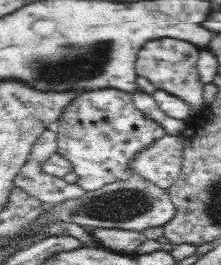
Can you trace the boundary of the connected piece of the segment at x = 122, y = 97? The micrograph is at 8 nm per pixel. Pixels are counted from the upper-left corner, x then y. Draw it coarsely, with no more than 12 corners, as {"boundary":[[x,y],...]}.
{"boundary":[[79,92],[57,152],[94,192],[130,176],[137,151],[168,134],[131,94]]}

